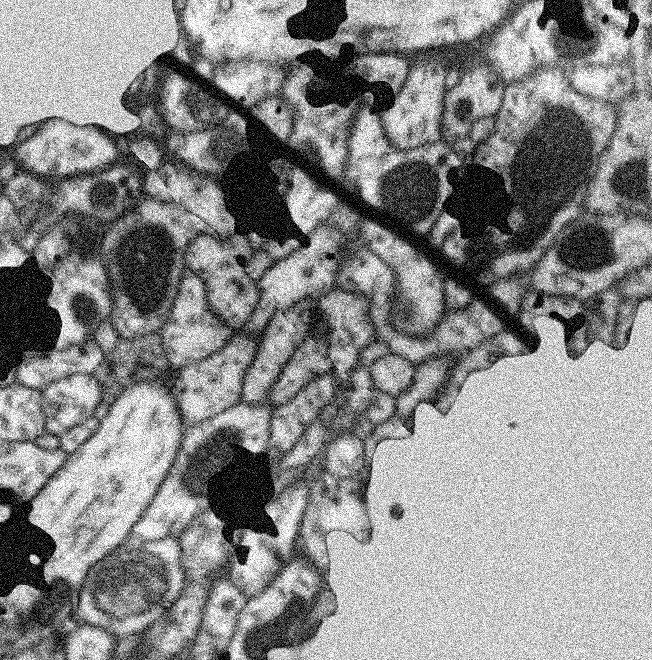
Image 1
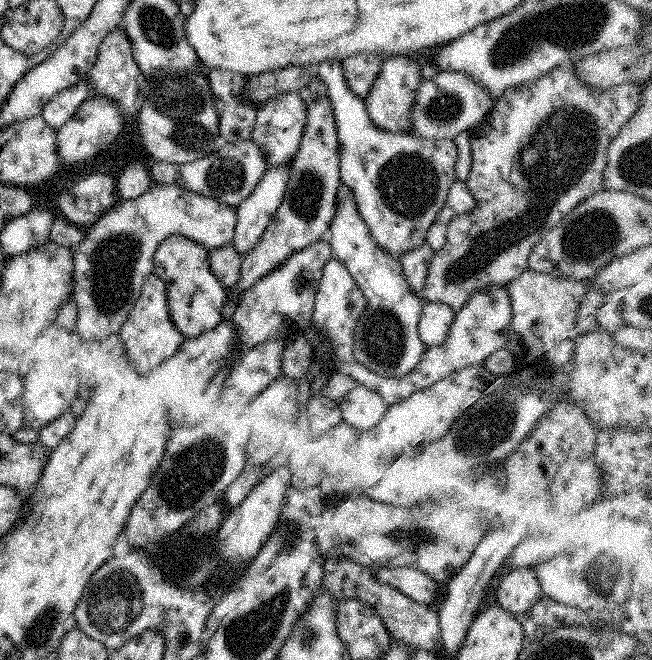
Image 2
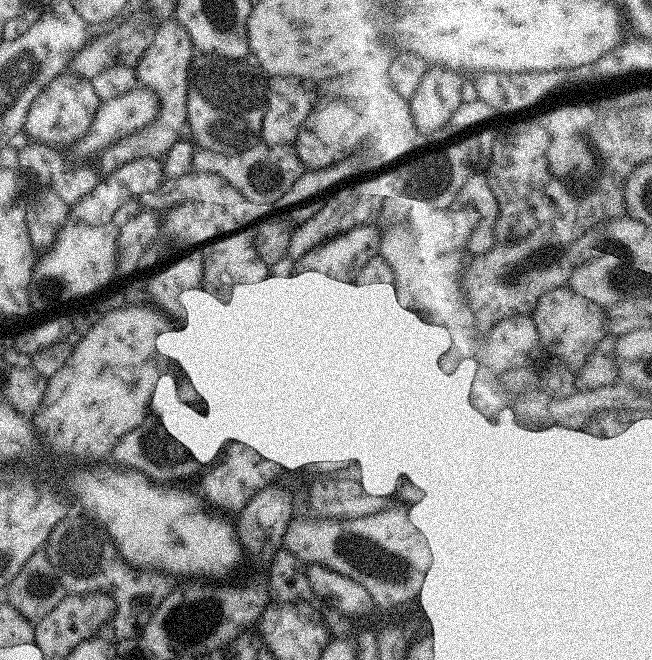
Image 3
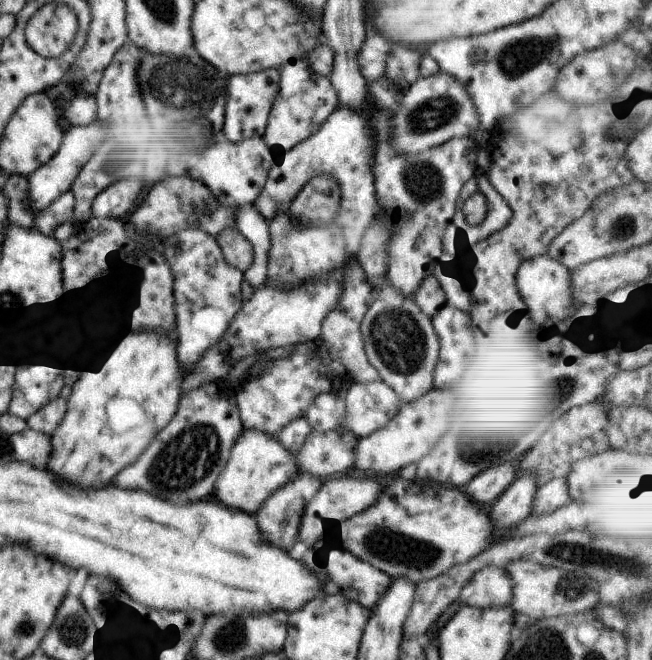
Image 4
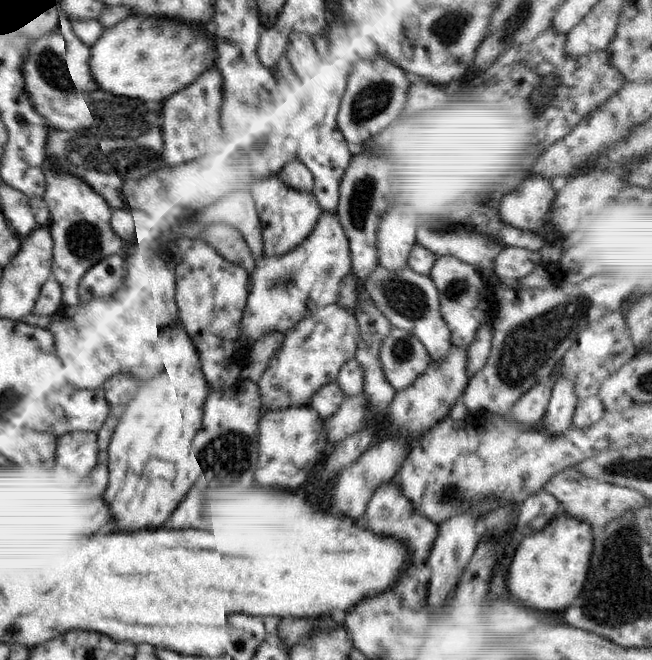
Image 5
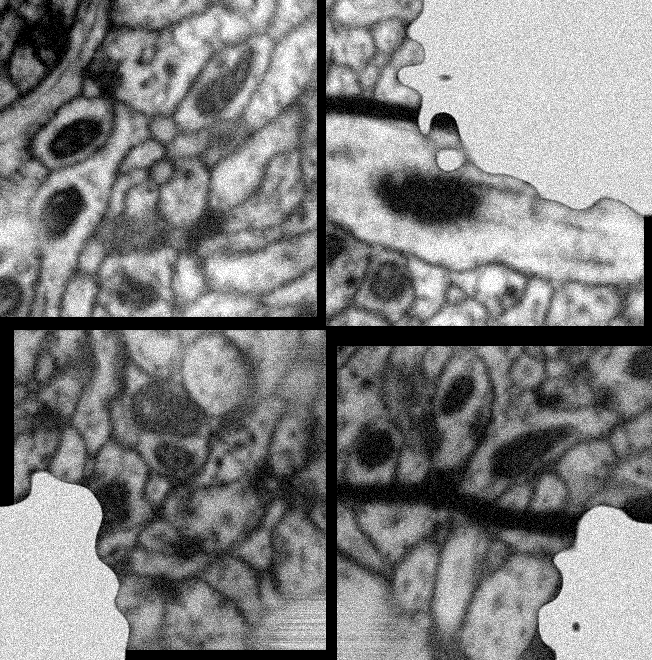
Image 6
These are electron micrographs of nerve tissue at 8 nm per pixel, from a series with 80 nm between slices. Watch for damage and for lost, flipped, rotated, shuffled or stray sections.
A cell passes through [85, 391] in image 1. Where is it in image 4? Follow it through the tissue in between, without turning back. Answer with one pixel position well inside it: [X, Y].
[40, 379]

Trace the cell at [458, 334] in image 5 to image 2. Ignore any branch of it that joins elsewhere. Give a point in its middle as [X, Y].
[435, 323]

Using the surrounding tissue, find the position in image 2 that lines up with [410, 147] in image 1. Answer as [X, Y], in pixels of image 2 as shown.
[400, 142]

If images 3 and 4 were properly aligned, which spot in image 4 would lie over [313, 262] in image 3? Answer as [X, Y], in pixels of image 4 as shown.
[287, 269]

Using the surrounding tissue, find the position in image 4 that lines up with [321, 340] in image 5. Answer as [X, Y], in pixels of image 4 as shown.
[301, 368]

